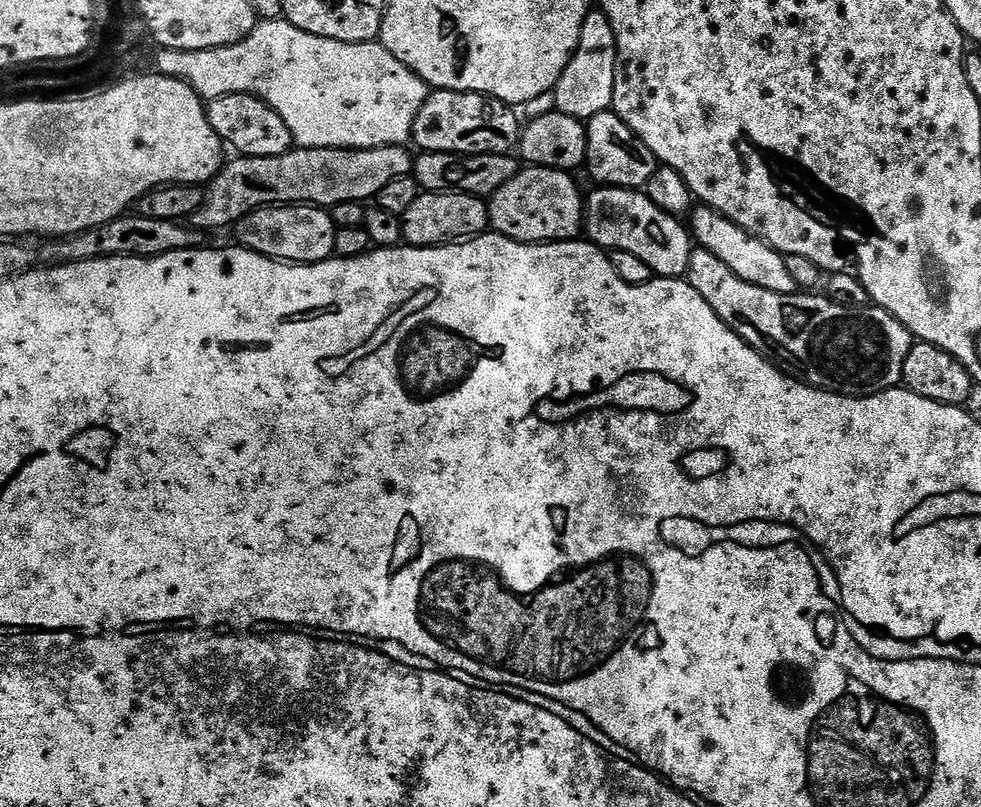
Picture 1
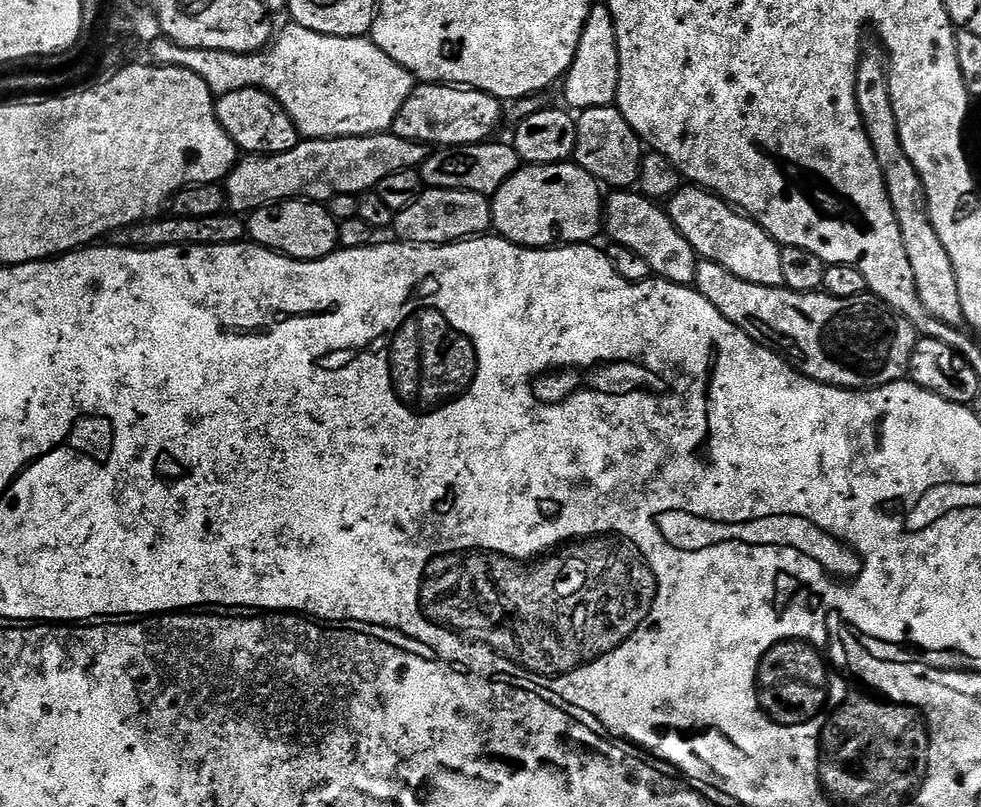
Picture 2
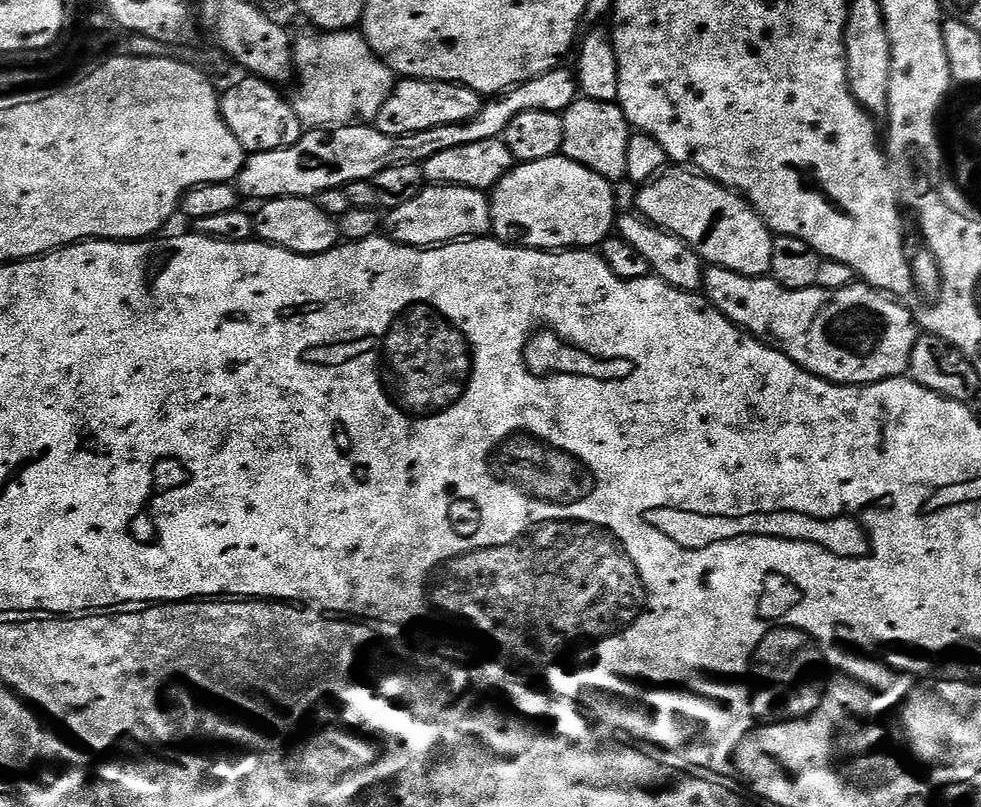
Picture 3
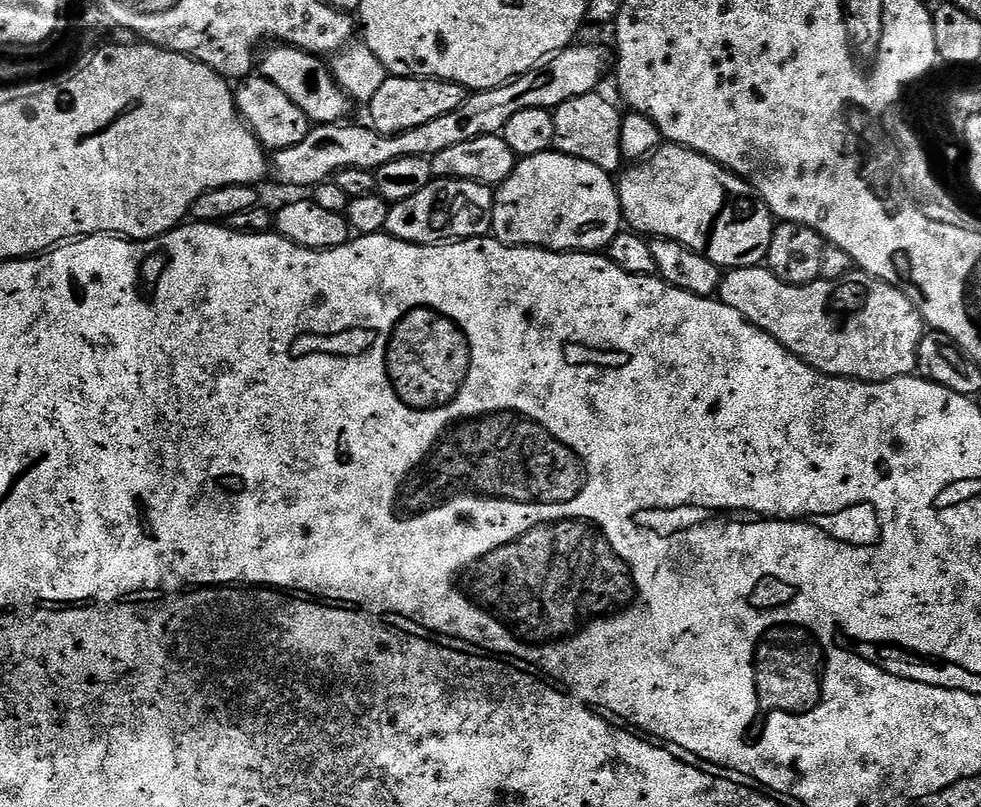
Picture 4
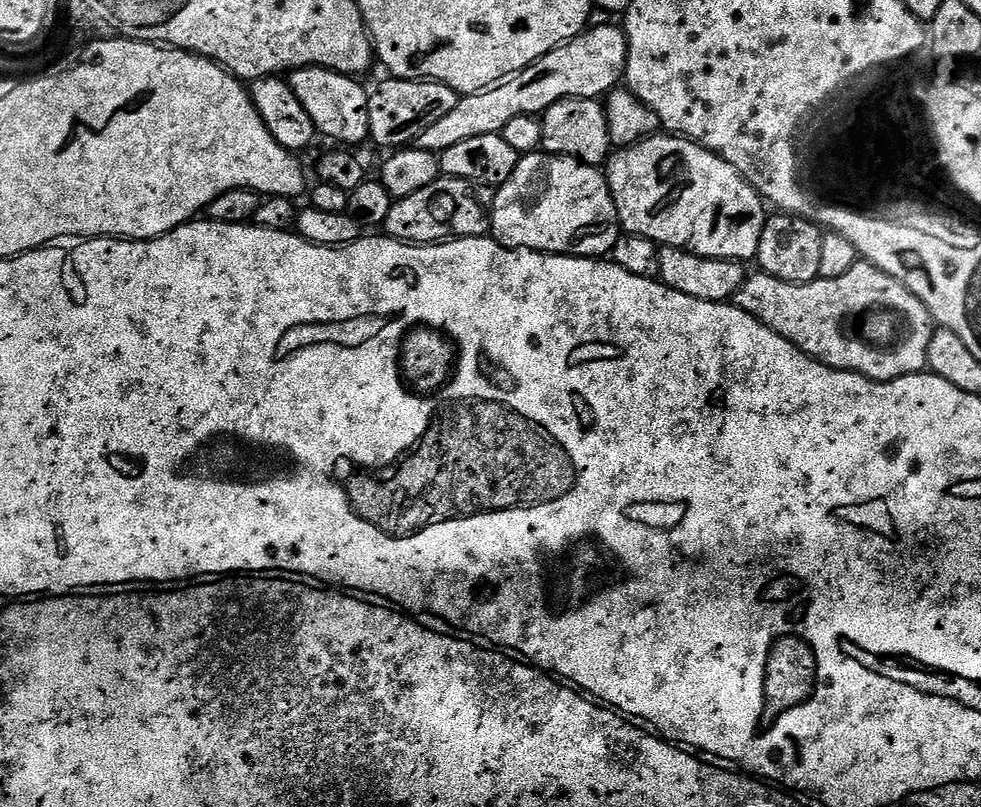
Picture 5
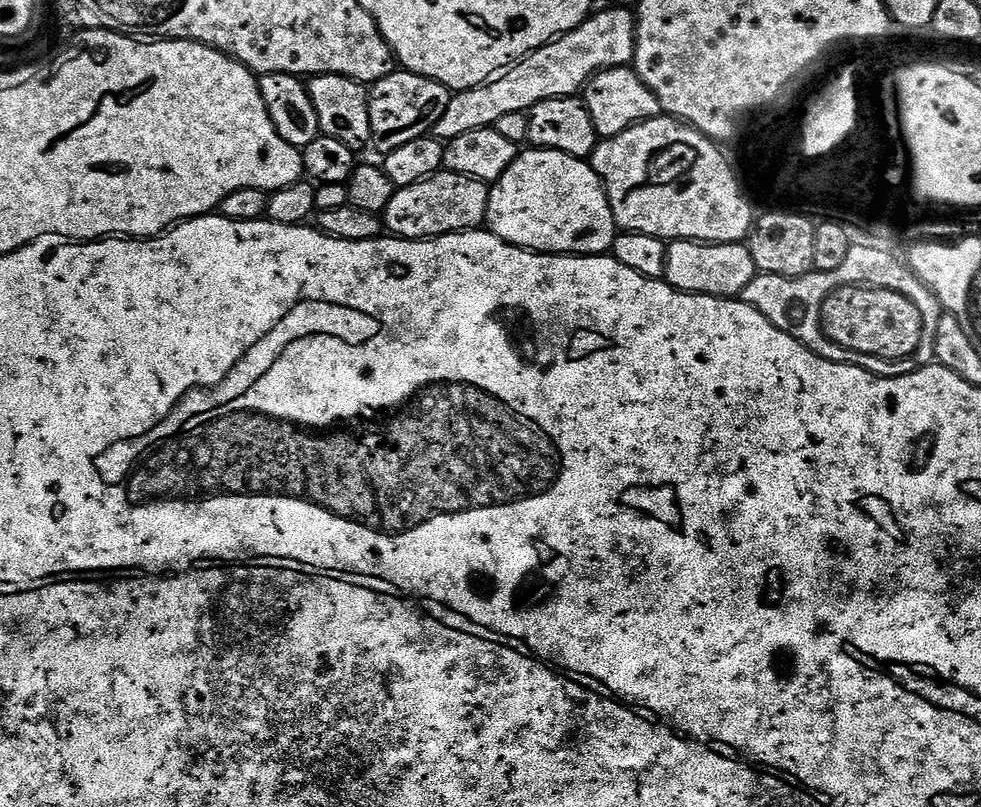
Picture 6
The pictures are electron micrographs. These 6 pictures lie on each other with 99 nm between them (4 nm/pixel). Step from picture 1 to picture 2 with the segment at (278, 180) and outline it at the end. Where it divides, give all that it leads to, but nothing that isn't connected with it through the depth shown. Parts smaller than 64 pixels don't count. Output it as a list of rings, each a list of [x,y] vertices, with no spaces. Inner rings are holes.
[[[391,130],[379,132],[373,136],[339,136],[333,140],[304,138],[289,152],[245,155],[226,177],[226,204],[233,213],[251,214],[257,208],[281,200],[299,198],[313,202],[326,202],[335,196],[357,197],[362,192],[375,190],[378,182],[382,182],[382,178],[390,178],[390,174],[398,174],[398,170],[419,169],[429,155],[429,145],[398,138]]]

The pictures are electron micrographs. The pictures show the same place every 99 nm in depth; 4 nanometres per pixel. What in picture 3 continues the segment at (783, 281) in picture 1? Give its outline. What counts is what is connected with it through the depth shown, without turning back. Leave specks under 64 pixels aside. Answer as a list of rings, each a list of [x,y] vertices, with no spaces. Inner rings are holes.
[[[680,170],[684,172],[665,171],[639,189],[636,204],[639,215],[649,220],[655,227],[664,232],[671,232],[679,240],[686,241],[695,248],[696,253],[705,265],[725,268],[743,276],[767,277],[772,270],[773,233],[767,224],[756,213],[755,208],[744,199],[741,193],[708,179],[707,176],[695,170]]]

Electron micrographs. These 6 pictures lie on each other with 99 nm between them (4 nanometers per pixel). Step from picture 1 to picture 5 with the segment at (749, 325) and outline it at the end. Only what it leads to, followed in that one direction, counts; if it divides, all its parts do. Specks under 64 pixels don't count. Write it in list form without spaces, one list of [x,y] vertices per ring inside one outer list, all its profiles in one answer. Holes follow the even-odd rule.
[[[857,259],[856,264],[850,266],[850,270],[846,270],[840,278],[819,279],[809,284],[782,282],[778,278],[767,276],[762,271],[757,271],[755,275],[745,278],[740,289],[737,290],[734,297],[736,307],[746,310],[746,314],[761,320],[770,330],[782,334],[782,338],[794,342],[794,346],[801,348],[813,360],[821,360],[826,366],[843,372],[862,374],[871,380],[897,380],[927,369],[928,347],[934,331],[934,321],[930,310],[926,310],[926,306],[922,302],[922,298],[918,298],[918,294],[914,294],[906,286],[902,286],[902,282],[898,282],[898,278],[878,270],[878,266],[874,266],[869,260]],[[873,310],[887,310],[895,313],[904,324],[908,323],[908,333],[904,332],[898,342],[887,347],[877,347],[875,344],[865,343],[863,339],[856,336],[855,340],[854,337],[844,333],[844,320],[858,315],[859,312],[868,314]]]

